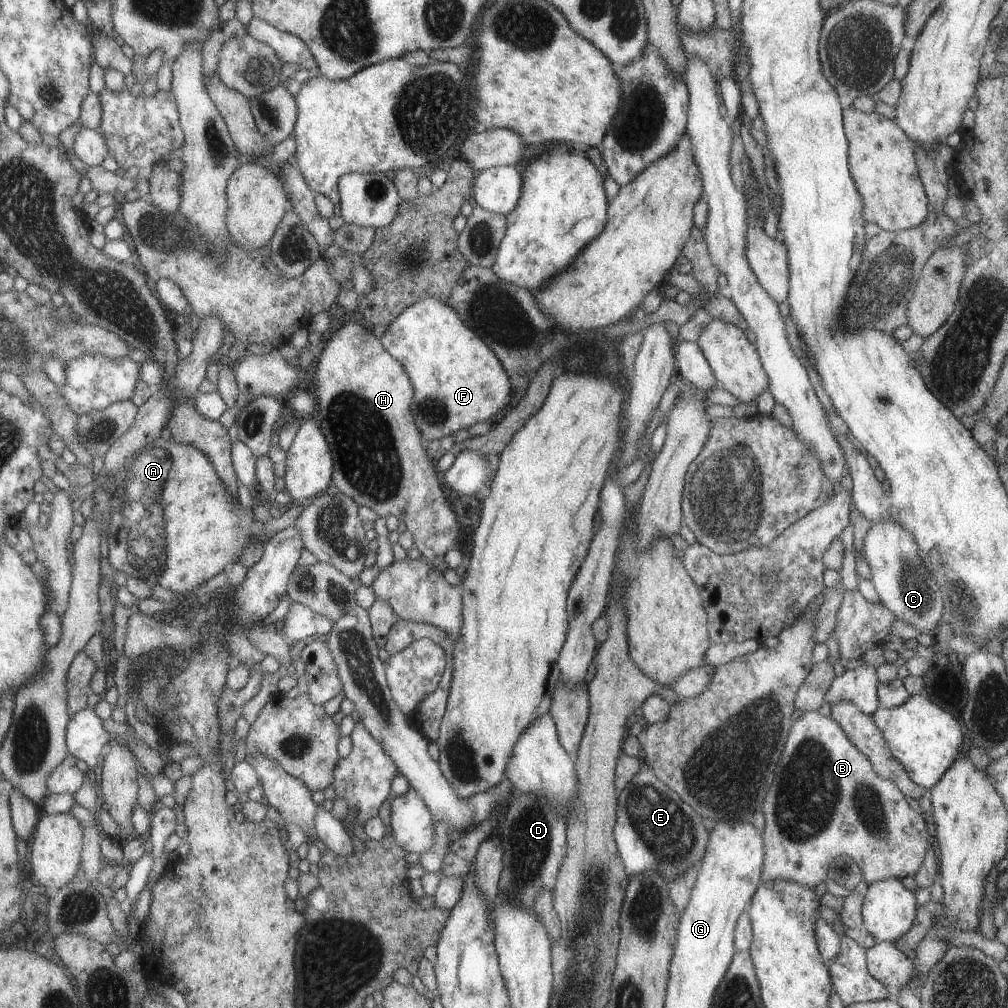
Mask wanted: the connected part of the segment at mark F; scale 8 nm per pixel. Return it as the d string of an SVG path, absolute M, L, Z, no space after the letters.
M427 297L405 307L401 314L387 324L387 330L378 340L387 354L401 364L411 382L413 396L409 404L409 416L421 432L421 442L442 439L456 430L473 426L476 422L494 421L505 412L504 409L511 400L510 378L499 366L493 352L481 342L481 338L473 334L461 322L461 318L455 316L455 310L451 310L444 302Z

